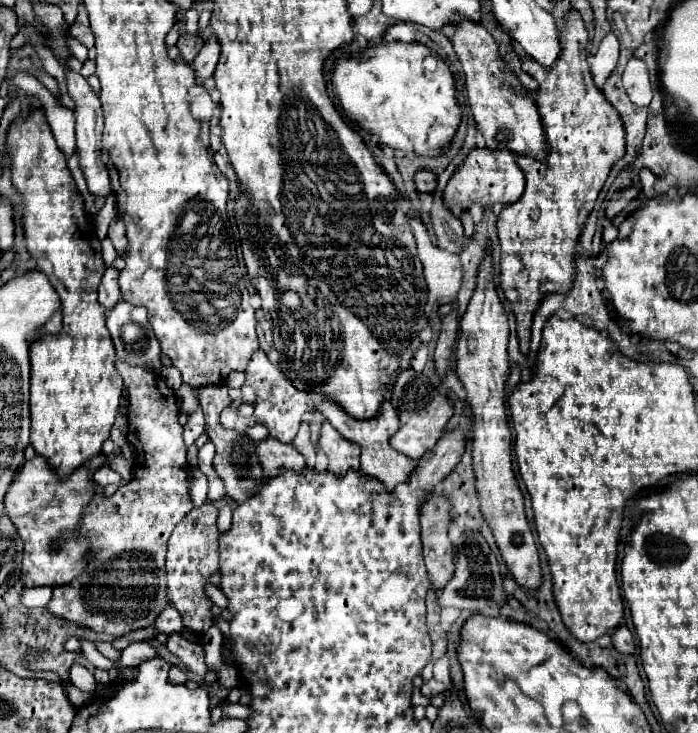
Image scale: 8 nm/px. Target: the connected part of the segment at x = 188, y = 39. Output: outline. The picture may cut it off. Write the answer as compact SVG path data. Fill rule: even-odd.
M183 35L177 41L177 49L181 51L181 57L187 63L191 63L195 59L195 55L199 53L199 47L201 47L201 39L197 35Z

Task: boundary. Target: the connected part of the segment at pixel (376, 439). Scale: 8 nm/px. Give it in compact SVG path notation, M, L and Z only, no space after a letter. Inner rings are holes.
M323 399L323 403L319 405L319 411L329 419L329 423L347 439L347 441L353 441L361 447L361 473L367 475L367 477L373 477L377 481L381 481L385 485L385 489L391 493L395 489L395 485L399 483L405 483L409 481L411 473L415 471L415 465L417 461L395 451L391 445L389 445L389 439L399 431L399 417L397 417L397 411L395 407L387 401L383 403L381 407L381 413L371 419L371 421L357 421L357 419L351 419L349 415L343 413L341 407L337 407L331 399Z

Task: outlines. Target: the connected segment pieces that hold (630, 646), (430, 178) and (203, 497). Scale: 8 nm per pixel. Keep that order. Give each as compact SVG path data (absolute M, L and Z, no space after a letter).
M617 627L611 637L613 637L613 645L615 645L615 649L617 649L619 653L623 653L623 655L633 655L635 643L633 643L633 635L631 635L631 631L629 631L627 627Z
M419 171L415 175L415 185L419 193L433 193L437 187L437 177L431 171Z
M193 469L193 471L191 471L191 475L193 475L193 479L191 479L191 495L193 495L193 505L195 505L195 507L201 507L201 505L207 501L207 491L209 491L209 487L205 485L207 481L205 481L205 477L201 475L201 471Z

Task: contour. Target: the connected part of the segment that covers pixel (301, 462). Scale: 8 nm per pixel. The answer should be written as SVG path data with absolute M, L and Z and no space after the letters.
M269 437L257 443L257 447L259 447L259 459L263 463L263 471L269 477L277 477L287 469L297 473L303 473L307 469L305 457L293 445L285 445Z

